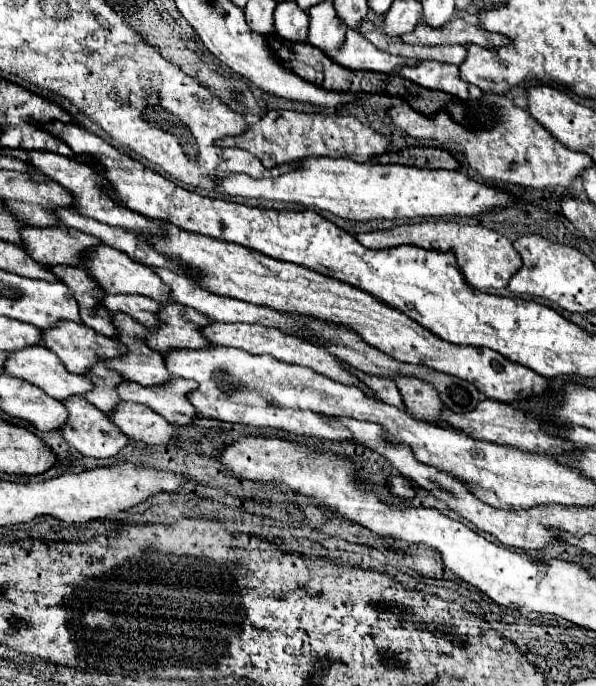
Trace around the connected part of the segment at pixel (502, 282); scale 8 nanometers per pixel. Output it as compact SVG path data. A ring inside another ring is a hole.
M427 220L423 224L401 224L389 230L377 230L377 232L361 232L355 234L355 238L365 248L393 248L401 244L413 244L427 250L439 250L439 252L453 252L463 274L467 276L467 282L475 286L477 290L485 292L489 288L505 288L509 278L521 268L521 256L515 252L511 240L501 236L499 232L493 232L483 226L467 226L457 222L443 222L443 220Z

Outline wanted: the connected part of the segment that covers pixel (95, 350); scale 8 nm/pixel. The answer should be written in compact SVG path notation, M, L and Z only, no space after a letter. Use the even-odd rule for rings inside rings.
M59 322L59 326L45 330L43 346L55 352L63 366L75 374L87 372L101 358L113 358L125 352L115 338L107 338L89 326L75 322Z

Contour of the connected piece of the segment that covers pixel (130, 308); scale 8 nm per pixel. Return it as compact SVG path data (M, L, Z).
M127 294L127 296L105 296L103 304L107 306L107 310L111 312L125 312L131 318L135 318L139 324L147 326L147 328L155 328L157 326L157 312L159 312L159 302L155 302L153 298L141 296L141 294Z

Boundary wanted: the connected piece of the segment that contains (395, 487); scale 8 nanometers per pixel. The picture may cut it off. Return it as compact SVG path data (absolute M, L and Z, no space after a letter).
M397 474L397 476L391 476L389 478L389 484L391 484L391 492L395 492L397 496L401 498L413 498L415 496L415 486L409 478Z

